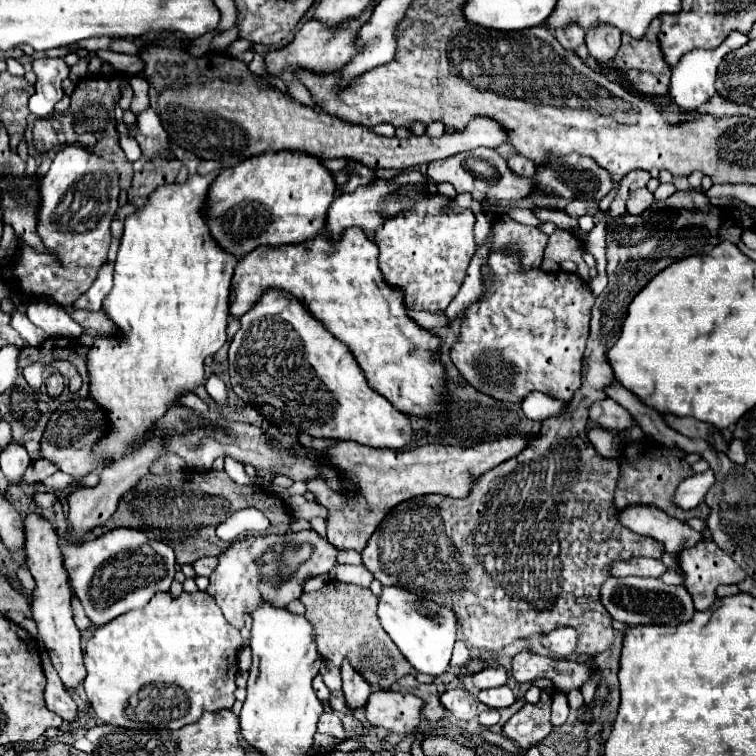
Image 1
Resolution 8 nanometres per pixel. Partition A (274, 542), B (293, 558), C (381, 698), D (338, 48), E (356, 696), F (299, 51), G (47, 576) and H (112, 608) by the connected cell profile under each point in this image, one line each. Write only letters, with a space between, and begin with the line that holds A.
A B
C
D F
E
G
H

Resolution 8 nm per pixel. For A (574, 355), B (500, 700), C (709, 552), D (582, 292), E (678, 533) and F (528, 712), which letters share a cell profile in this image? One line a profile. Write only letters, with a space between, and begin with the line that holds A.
A D
B
C
E
F

